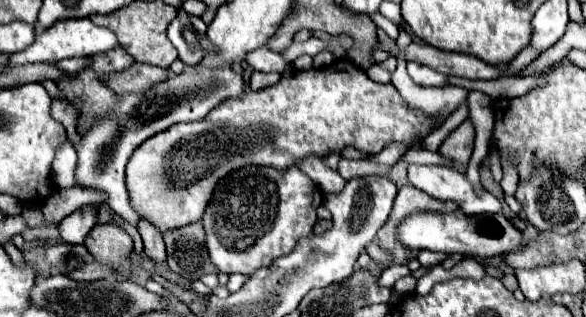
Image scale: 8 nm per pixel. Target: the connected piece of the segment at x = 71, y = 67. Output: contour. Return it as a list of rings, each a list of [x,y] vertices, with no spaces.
[[[84,57],[84,59],[66,59],[66,61],[58,61],[58,63],[56,63],[56,67],[66,69],[66,73],[76,73],[78,69],[86,67],[88,63],[90,63],[90,59],[88,59],[88,57]]]

